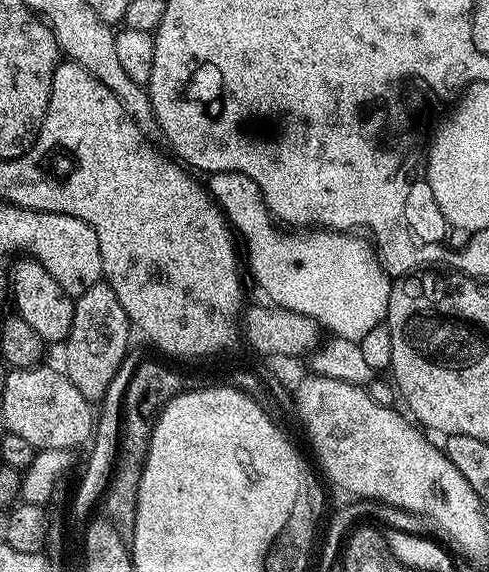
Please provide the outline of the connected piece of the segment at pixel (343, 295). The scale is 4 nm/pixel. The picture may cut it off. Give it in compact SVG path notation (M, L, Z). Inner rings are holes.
M227 171L215 173L208 178L209 194L217 206L225 213L229 224L239 234L243 249L249 252L247 269L253 272L257 285L266 293L272 304L283 307L287 311L299 311L317 321L322 330L328 331L333 337L342 337L348 341L360 342L363 335L373 323L381 323L387 317L387 270L381 264L381 258L368 240L364 241L353 231L334 231L328 227L309 227L306 233L284 233L275 224L269 209L265 205L259 187L247 175Z

